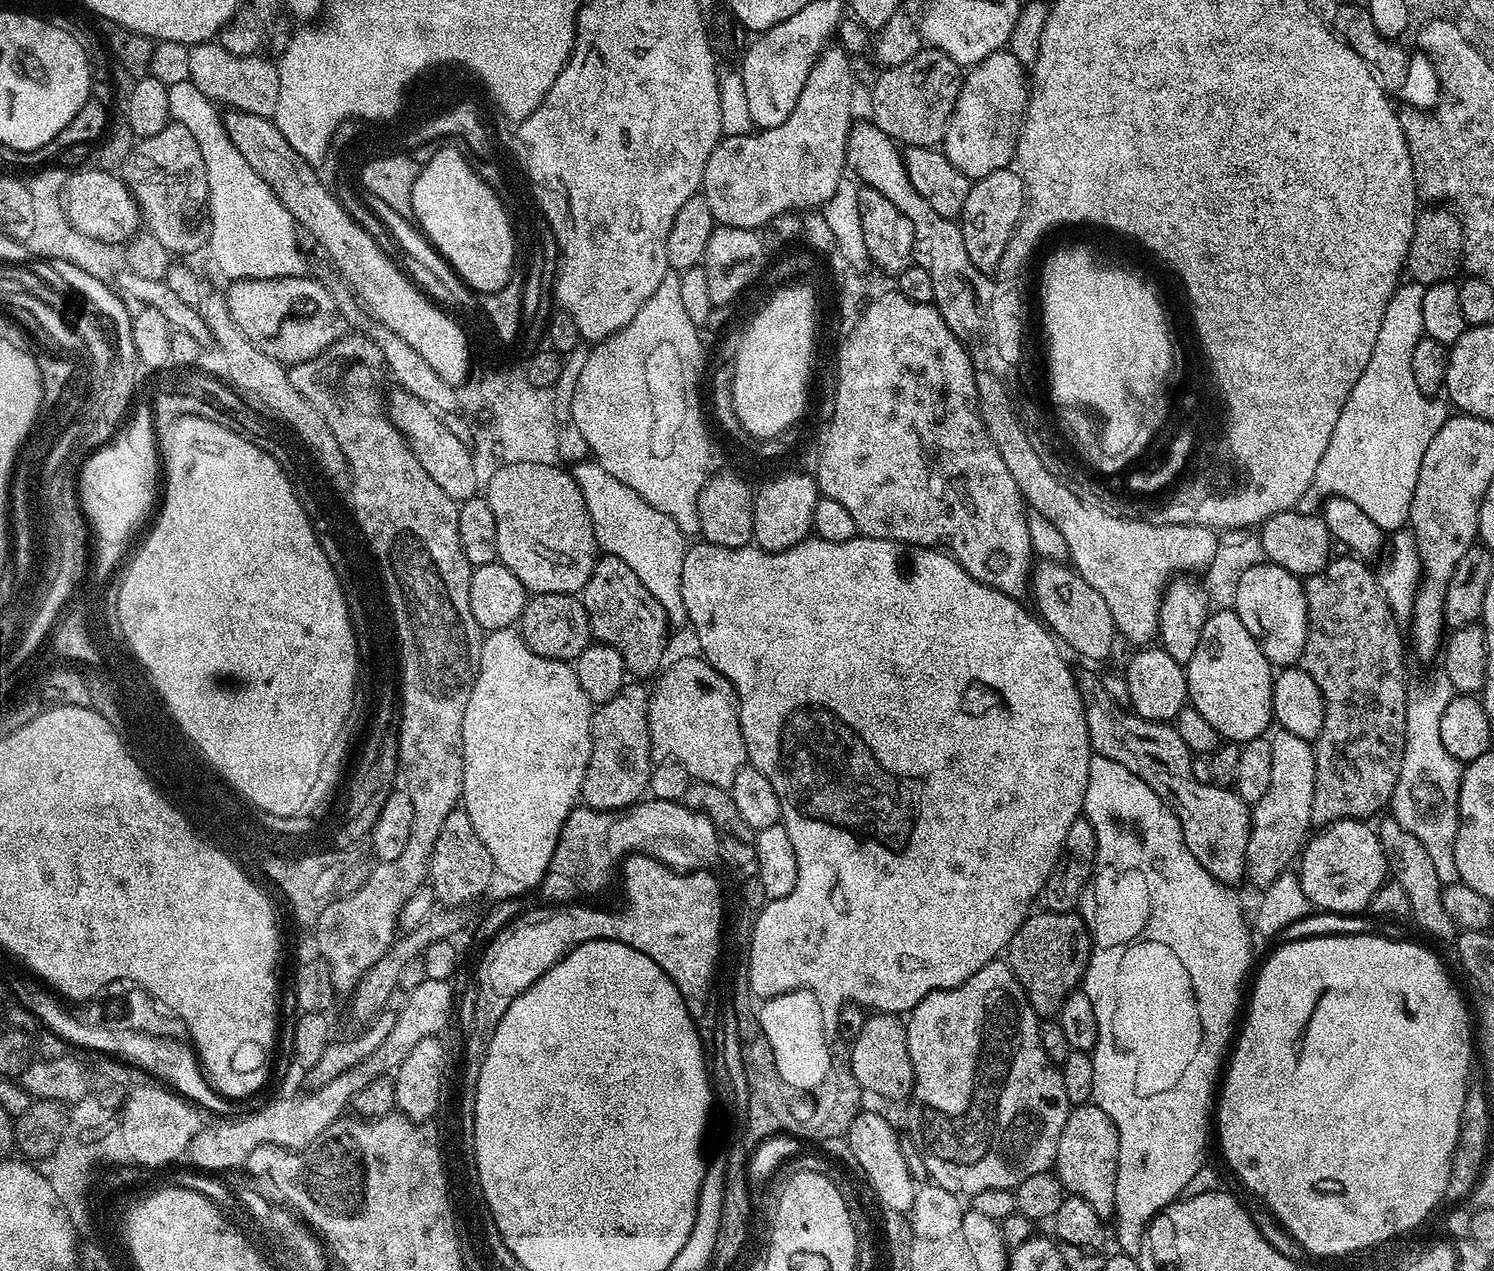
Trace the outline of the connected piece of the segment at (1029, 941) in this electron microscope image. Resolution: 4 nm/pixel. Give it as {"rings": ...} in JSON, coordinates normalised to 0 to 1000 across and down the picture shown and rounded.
{"rings":[[[722,717],[695,718],[689,720],[681,735],[679,735],[673,747],[673,758],[687,780],[694,799],[701,801],[709,797],[711,788],[721,780],[725,772],[731,750],[731,735],[726,721],[725,724],[722,721]]]}

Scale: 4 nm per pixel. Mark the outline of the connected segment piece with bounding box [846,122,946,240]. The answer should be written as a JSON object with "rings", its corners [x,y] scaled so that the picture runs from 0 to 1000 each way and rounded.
{"rings":[[[583,96],[571,97],[568,105],[566,129],[570,135],[571,132],[576,138],[575,144],[576,146],[588,149],[593,156],[596,156],[596,159],[598,159],[598,162],[601,162],[602,168],[606,172],[609,172],[613,188],[618,189],[618,186],[624,186],[624,176],[632,176],[633,174],[633,172],[631,172],[628,168],[628,165],[625,165],[625,162],[622,162],[622,159],[620,159],[620,156],[617,156],[617,153],[614,153],[612,149],[608,139],[608,131],[603,117],[599,110],[590,105],[590,102],[588,102],[586,98]]]}

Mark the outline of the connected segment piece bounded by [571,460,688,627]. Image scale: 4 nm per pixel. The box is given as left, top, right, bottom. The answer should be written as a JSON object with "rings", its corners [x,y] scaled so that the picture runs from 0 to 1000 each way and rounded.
{"rings":[[[398,362],[390,363],[382,369],[382,373],[385,376],[386,382],[390,387],[390,393],[395,401],[396,412],[398,414],[400,429],[406,436],[414,438],[416,442],[419,442],[422,448],[426,452],[435,467],[438,469],[442,477],[444,477],[448,490],[450,493],[458,493],[460,490],[460,482],[459,474],[456,472],[456,455],[456,442],[459,441],[459,436],[461,432],[457,416],[454,415],[452,411],[448,405],[443,404],[442,401],[438,401],[429,389],[424,388],[422,382],[419,382],[416,377],[412,376],[405,367]]]}

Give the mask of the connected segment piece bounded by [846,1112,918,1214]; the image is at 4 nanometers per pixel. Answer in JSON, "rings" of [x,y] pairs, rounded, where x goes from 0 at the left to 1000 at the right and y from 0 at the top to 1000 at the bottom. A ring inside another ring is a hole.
{"rings":[[[576,875],[568,880],[566,895],[574,912],[573,919],[578,921],[578,928],[584,935],[588,946],[592,951],[610,954],[614,932],[607,919],[607,913],[604,910],[602,901],[603,895],[597,888],[596,883],[589,875]]]}

